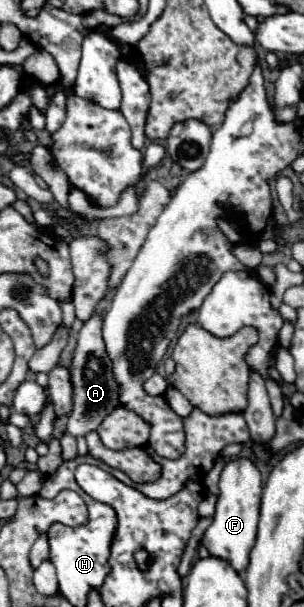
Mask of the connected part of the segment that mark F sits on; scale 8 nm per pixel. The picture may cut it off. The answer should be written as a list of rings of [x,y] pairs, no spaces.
[[[248,457],[232,459],[224,465],[218,487],[220,487],[220,493],[216,501],[216,513],[212,517],[212,525],[206,529],[202,537],[202,545],[210,551],[210,555],[228,559],[232,567],[238,573],[242,573],[248,567],[248,555],[256,541],[258,509],[260,509],[260,495],[262,495],[260,471]]]

